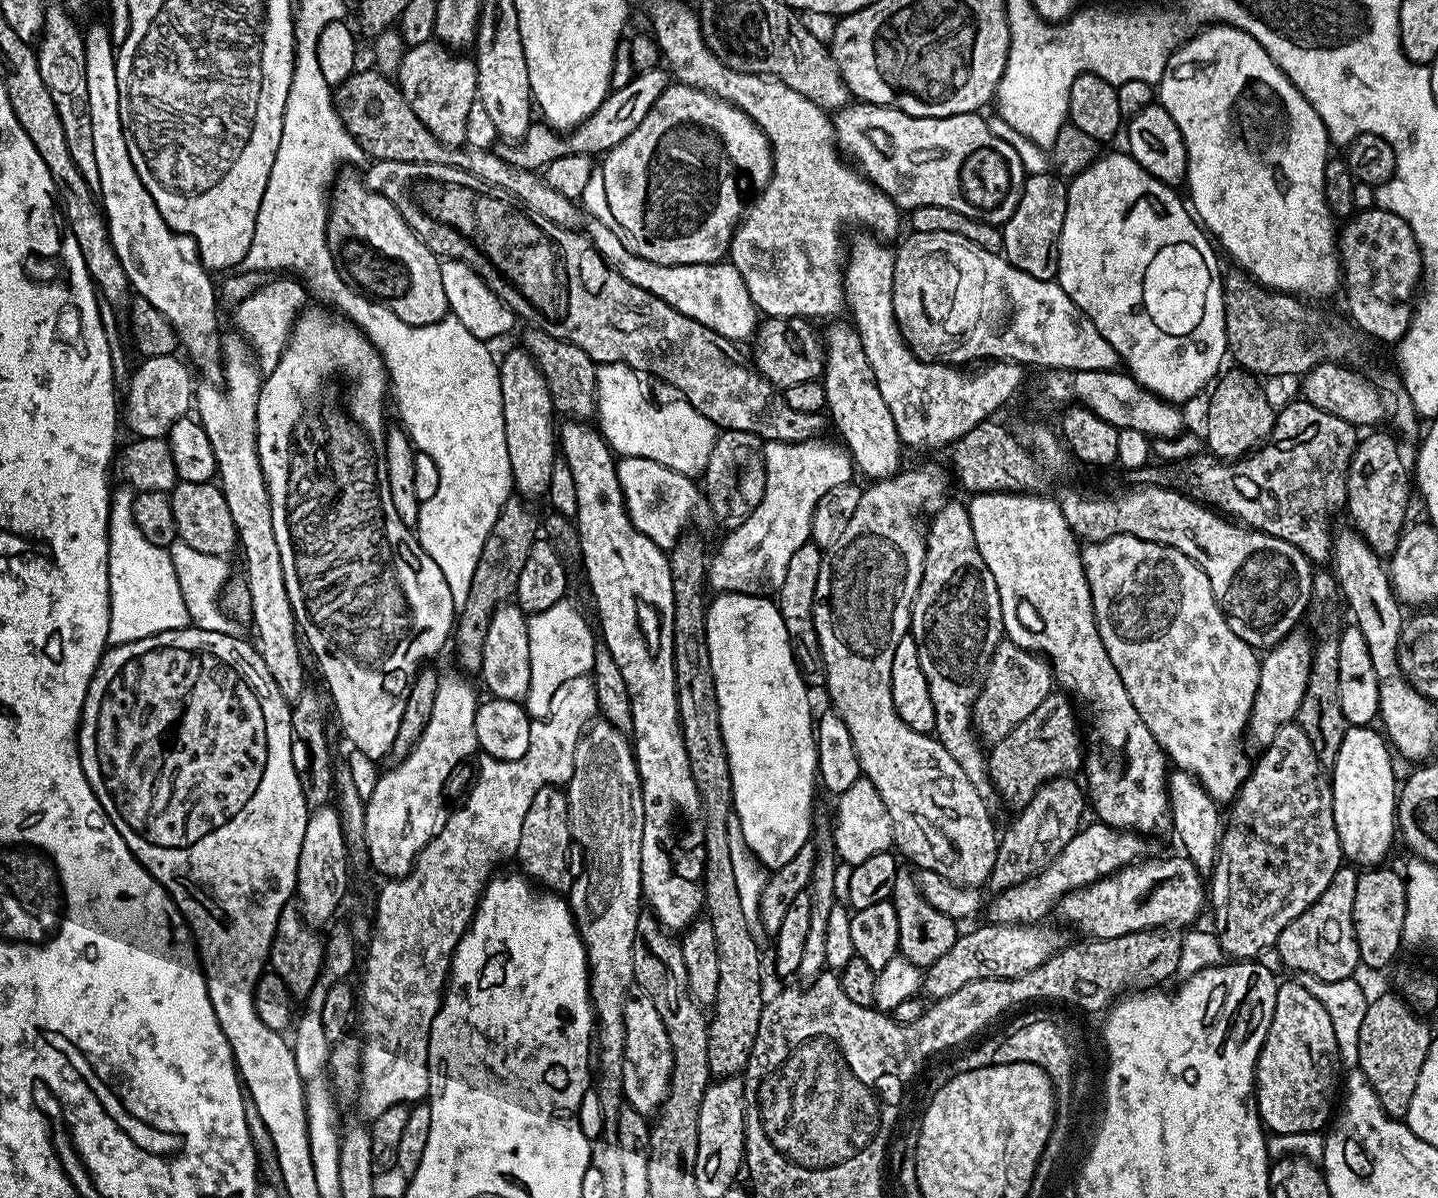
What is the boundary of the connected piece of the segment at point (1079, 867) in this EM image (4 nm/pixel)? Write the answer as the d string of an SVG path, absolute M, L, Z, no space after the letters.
M1099 822L1091 823L1085 823L1076 836L1066 842L1062 854L1058 854L1058 858L1054 858L1050 866L1042 869L1037 876L995 893L991 897L993 900L986 904L987 919L994 924L1041 923L1045 919L1043 916L1051 913L1067 892L1076 892L1088 884L1104 880L1112 873L1137 863L1145 855L1145 837L1141 833L1111 828Z

